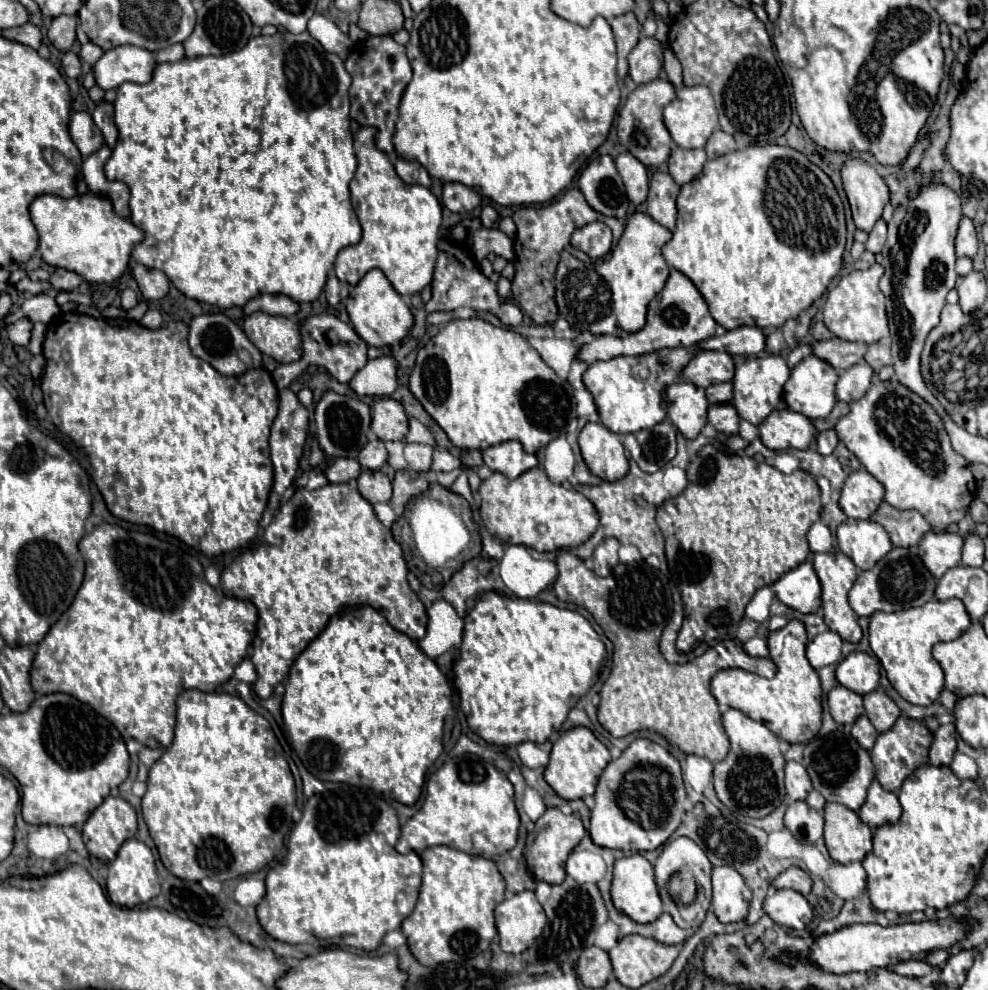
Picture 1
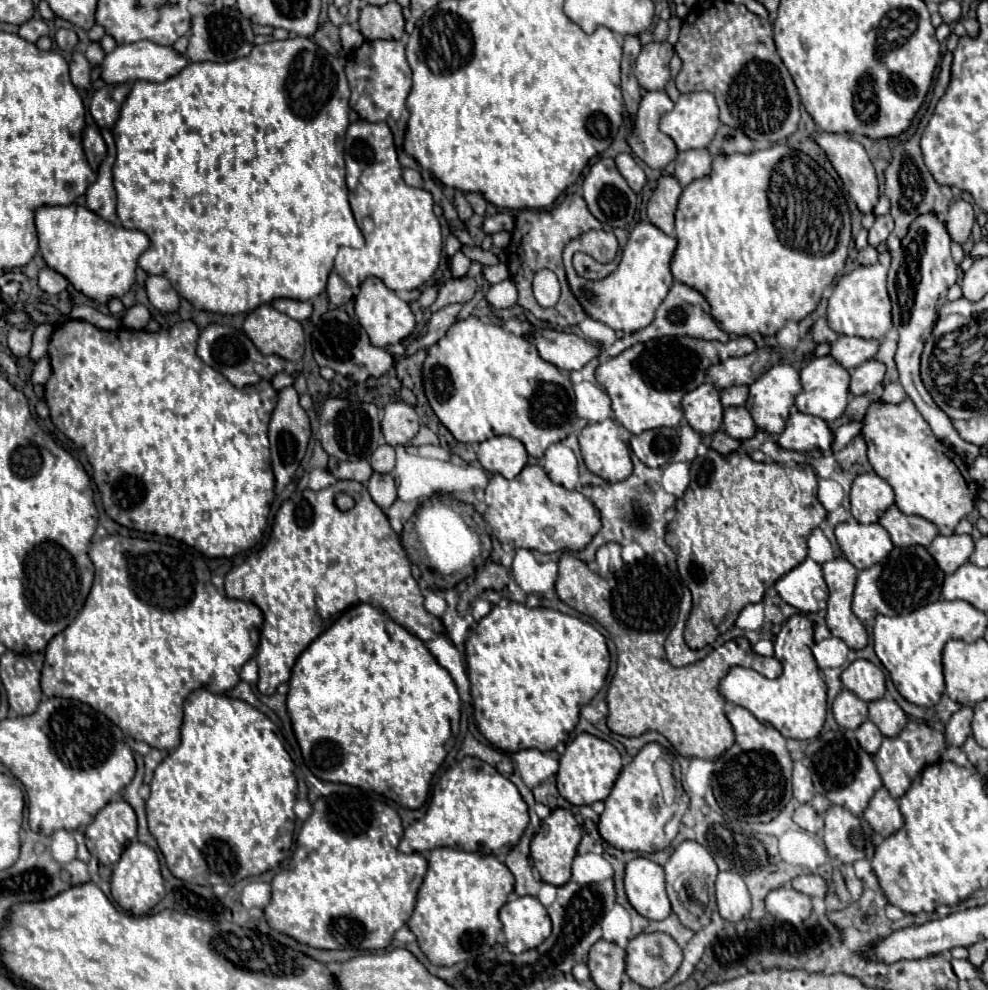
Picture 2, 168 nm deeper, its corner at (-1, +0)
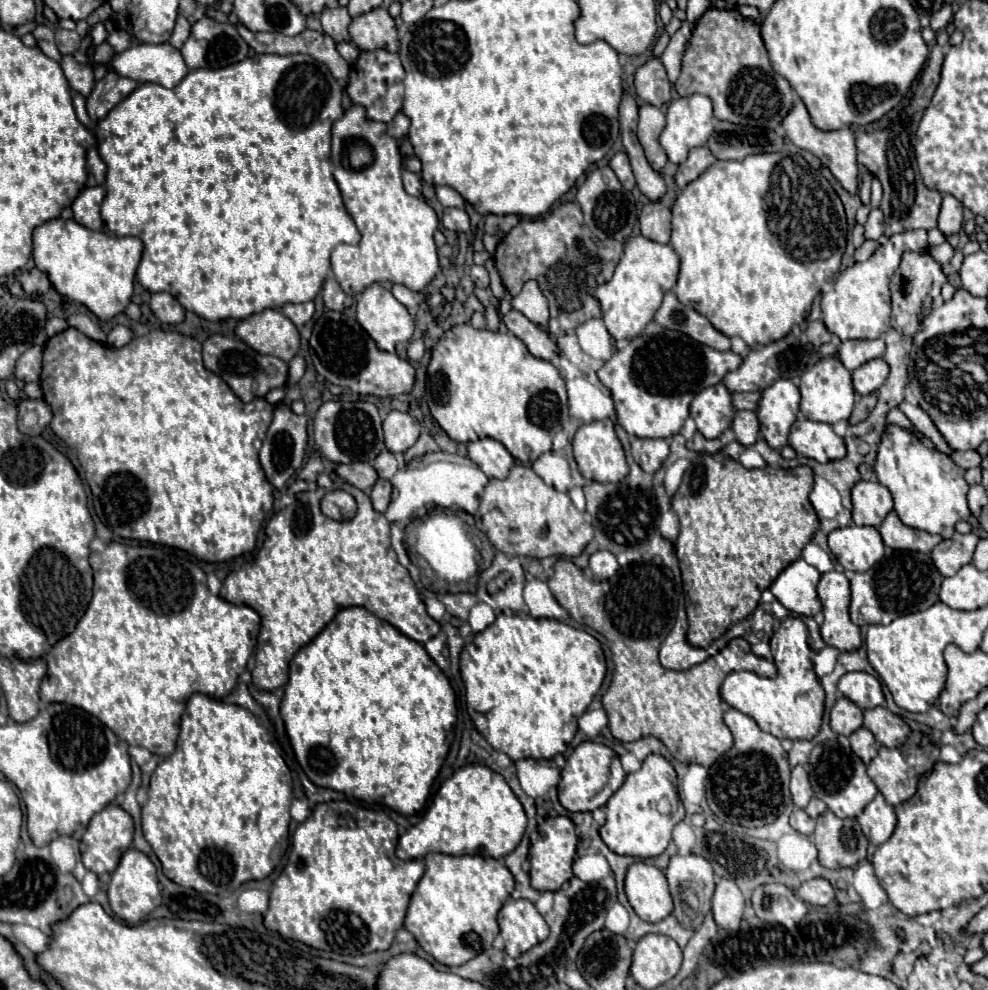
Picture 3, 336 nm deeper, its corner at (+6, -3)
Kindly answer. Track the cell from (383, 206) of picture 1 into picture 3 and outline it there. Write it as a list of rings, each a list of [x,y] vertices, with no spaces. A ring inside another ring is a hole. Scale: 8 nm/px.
[[[352,104],[352,108],[346,110],[344,116],[336,120],[332,126],[332,162],[336,166],[334,178],[342,192],[344,206],[362,234],[358,246],[336,246],[332,250],[332,272],[340,288],[352,296],[362,292],[374,282],[392,282],[392,284],[402,284],[414,292],[422,292],[440,268],[434,242],[434,232],[438,230],[438,218],[436,212],[426,202],[406,194],[402,186],[402,160],[398,144],[394,138],[386,134],[386,124],[366,120],[364,108]]]

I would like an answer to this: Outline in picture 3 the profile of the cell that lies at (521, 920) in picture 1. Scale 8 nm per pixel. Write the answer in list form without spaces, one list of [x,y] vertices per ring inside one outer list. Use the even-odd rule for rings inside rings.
[[[526,899],[508,900],[498,912],[498,926],[512,958],[546,940],[550,932],[536,906]]]

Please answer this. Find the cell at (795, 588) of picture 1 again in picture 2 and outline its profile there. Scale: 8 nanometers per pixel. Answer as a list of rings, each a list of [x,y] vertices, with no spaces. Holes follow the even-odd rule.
[[[805,559],[783,575],[775,583],[775,589],[783,601],[805,613],[817,613],[827,605],[829,589],[825,585],[821,565],[811,559]]]

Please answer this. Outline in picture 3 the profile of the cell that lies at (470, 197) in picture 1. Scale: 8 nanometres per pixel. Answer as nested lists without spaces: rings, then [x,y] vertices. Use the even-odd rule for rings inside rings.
[[[444,208],[442,224],[448,230],[454,230],[454,232],[466,232],[466,230],[470,230],[470,218],[460,208]]]

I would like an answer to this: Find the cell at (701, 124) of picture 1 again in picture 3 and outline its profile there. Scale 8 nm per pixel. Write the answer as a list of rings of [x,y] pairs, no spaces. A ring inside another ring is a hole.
[[[692,94],[686,98],[672,100],[666,112],[666,126],[660,132],[660,144],[668,154],[668,160],[674,164],[682,164],[688,156],[688,152],[696,146],[706,146],[708,136],[712,134],[714,128],[714,116],[712,116],[712,102],[708,96]]]

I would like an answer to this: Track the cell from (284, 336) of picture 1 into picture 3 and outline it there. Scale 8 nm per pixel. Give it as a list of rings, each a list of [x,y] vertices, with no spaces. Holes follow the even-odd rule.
[[[262,310],[238,322],[236,336],[260,354],[290,362],[298,354],[300,334],[280,310]]]

